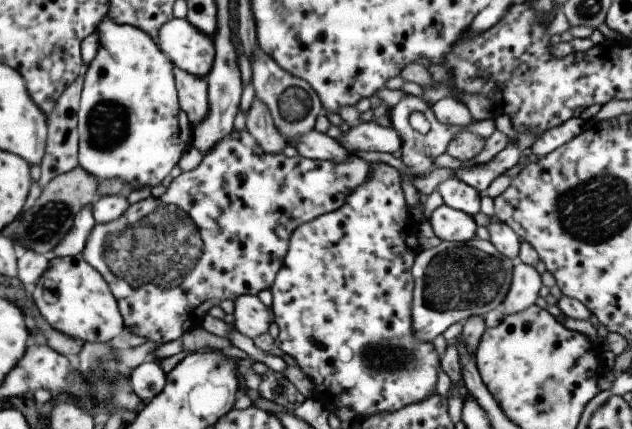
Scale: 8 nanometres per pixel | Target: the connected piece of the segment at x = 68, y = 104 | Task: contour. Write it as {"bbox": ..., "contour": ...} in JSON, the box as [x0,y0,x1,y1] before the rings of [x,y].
{"bbox":[38,75,84,189],"contour":[[[78,75],[58,97],[53,111],[47,120],[47,145],[41,163],[41,179],[38,184],[42,189],[49,185],[49,182],[58,175],[64,174],[79,165],[79,134],[78,119],[81,107],[81,92],[83,91],[84,77]]]}

